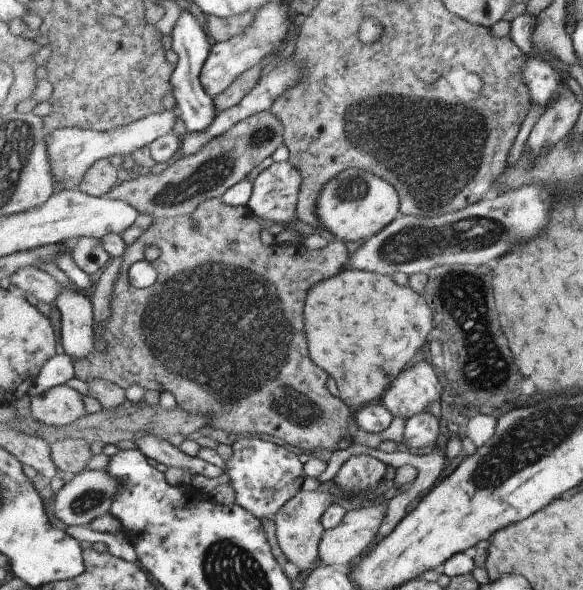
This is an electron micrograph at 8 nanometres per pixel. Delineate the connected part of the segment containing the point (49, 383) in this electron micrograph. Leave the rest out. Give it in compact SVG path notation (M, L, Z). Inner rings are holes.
M68 353L58 354L48 361L29 396L31 399L42 397L49 389L66 385L74 377L77 377L77 368L73 357Z

